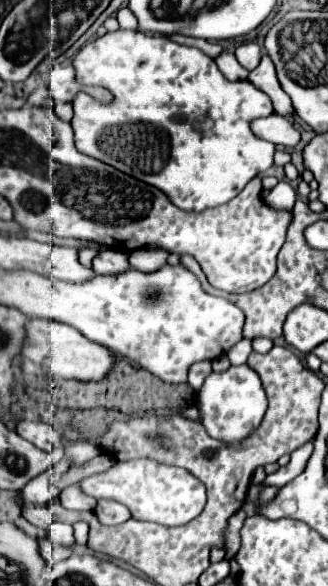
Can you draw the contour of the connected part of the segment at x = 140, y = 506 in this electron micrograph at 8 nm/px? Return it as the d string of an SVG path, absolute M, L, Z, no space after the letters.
M133 459L115 463L103 473L85 477L83 489L87 495L95 499L115 499L123 503L131 511L133 519L153 521L169 527L185 525L191 519L195 519L195 515L203 511L207 501L205 487L197 477L189 475L189 471L185 469L165 467L151 459Z

